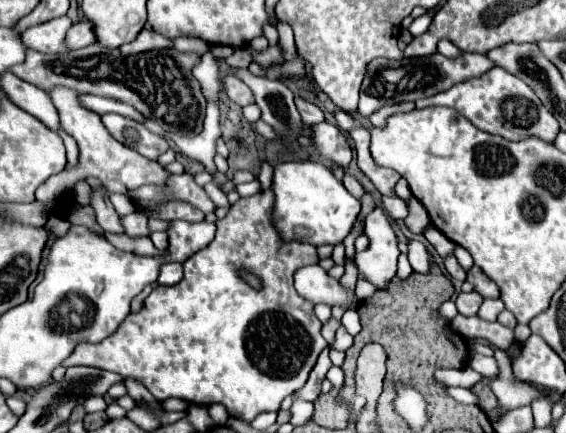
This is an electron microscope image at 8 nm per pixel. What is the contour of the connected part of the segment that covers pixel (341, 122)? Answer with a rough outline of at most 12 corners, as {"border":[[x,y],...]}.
{"border":[[334,112],[336,124],[342,130],[362,126],[358,118],[342,112]]}

